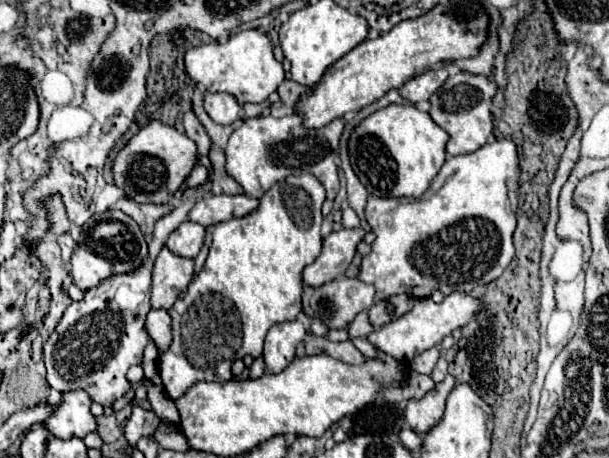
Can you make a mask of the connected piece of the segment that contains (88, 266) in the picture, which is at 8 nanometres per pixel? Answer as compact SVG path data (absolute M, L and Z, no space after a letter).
M111 210L99 216L91 216L81 226L81 236L71 256L71 276L81 290L89 290L111 274L131 272L133 268L137 268L137 264L141 264L141 260L145 260L145 256L147 242L135 220L121 210Z

